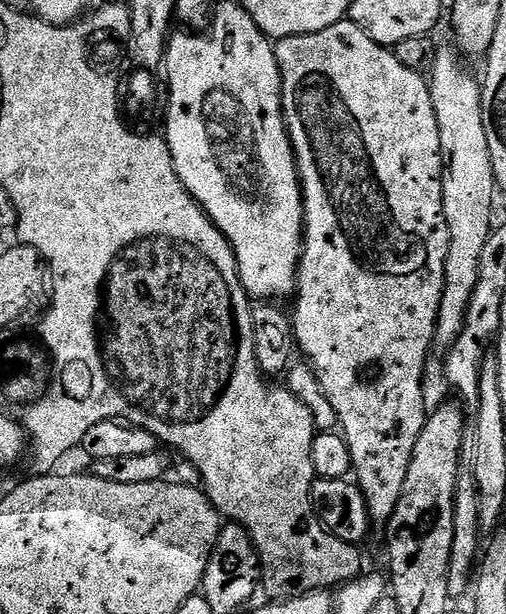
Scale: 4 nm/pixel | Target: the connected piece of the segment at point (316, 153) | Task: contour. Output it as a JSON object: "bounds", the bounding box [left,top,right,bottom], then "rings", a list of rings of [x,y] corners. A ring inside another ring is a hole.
{"bounds":[274,21,450,525],"rings":[[[343,21],[324,29],[320,33],[308,33],[307,35],[293,35],[287,39],[277,40],[274,55],[278,59],[278,68],[282,74],[282,112],[286,114],[286,128],[290,134],[290,140],[294,146],[294,161],[298,165],[298,177],[302,180],[302,204],[306,210],[306,226],[304,228],[304,246],[302,248],[302,260],[298,263],[298,286],[296,288],[296,298],[293,300],[294,311],[292,310],[293,335],[297,350],[306,354],[305,362],[309,364],[318,378],[319,389],[324,397],[331,403],[338,417],[337,426],[348,445],[348,453],[354,462],[352,468],[353,478],[356,480],[362,495],[368,505],[371,524],[382,525],[389,524],[392,513],[396,513],[396,505],[400,501],[400,493],[404,493],[404,477],[408,477],[408,461],[412,461],[412,453],[416,449],[416,437],[426,424],[428,406],[426,407],[426,387],[422,382],[426,379],[426,362],[430,359],[430,351],[434,347],[434,334],[438,328],[438,314],[440,313],[440,301],[446,288],[446,262],[448,261],[448,245],[450,244],[450,234],[448,233],[448,221],[444,217],[444,205],[442,204],[442,150],[440,149],[440,125],[436,117],[436,109],[432,105],[432,93],[430,85],[425,74],[408,69],[408,65],[400,65],[400,61],[395,57],[393,50],[389,47],[381,47],[360,25],[349,21]]]}

